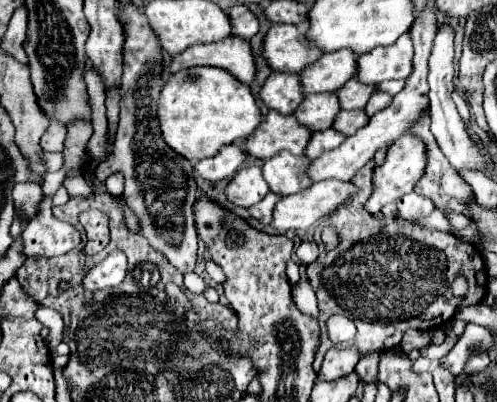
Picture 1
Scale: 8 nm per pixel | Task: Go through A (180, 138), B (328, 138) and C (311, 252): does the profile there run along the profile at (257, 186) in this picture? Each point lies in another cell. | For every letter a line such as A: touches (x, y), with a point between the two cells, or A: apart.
A: apart
B: apart
C: apart

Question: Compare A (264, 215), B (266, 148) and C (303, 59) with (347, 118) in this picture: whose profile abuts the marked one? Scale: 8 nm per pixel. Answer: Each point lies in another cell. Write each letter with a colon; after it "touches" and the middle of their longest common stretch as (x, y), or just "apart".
A: apart
B: apart
C: apart

